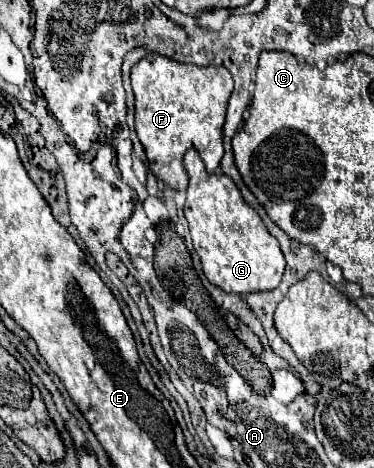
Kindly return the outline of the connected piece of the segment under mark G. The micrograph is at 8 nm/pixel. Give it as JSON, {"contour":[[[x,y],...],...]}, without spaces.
{"contour":[[[195,150],[185,154],[185,168],[189,172],[185,218],[205,276],[221,290],[235,294],[277,288],[285,270],[283,252],[259,214],[243,200],[235,182],[223,174],[207,174]]]}

